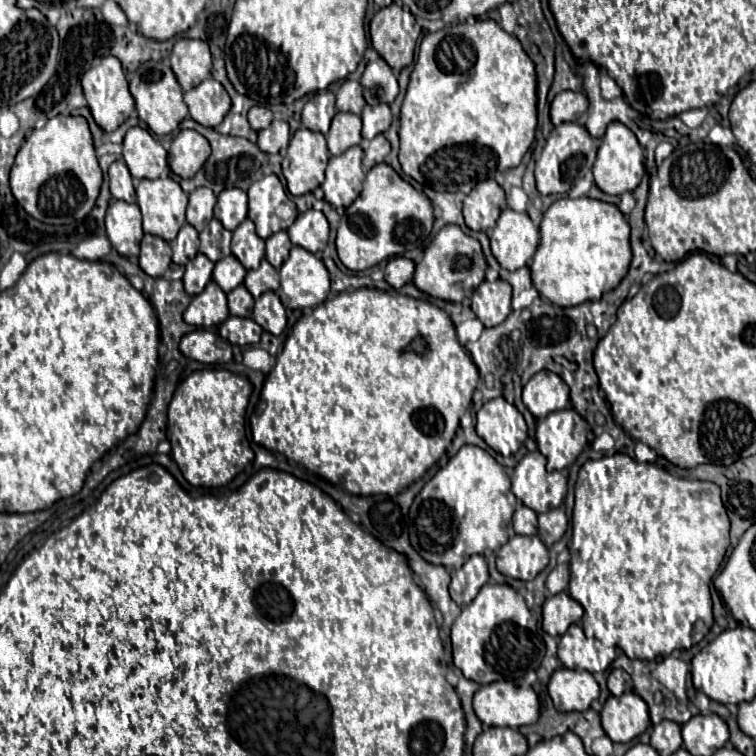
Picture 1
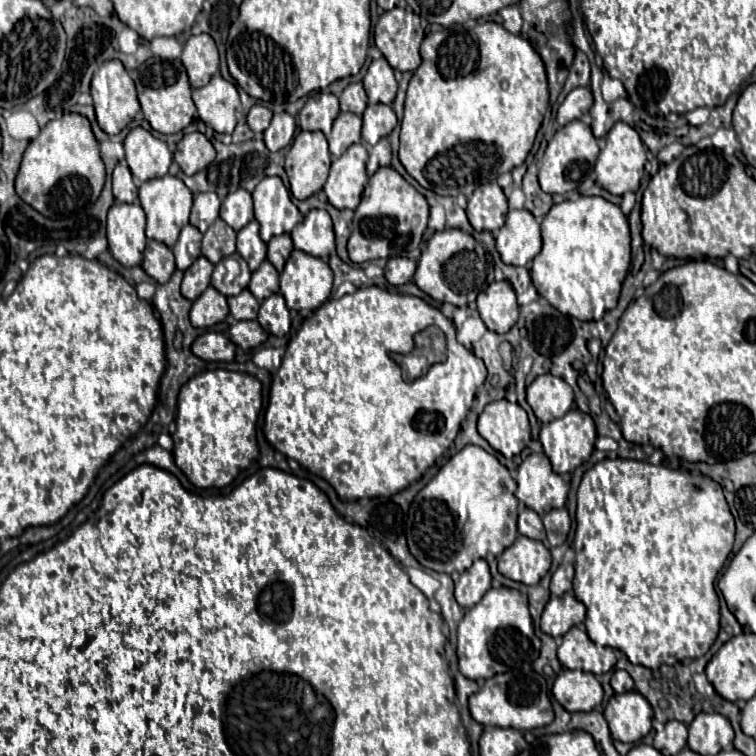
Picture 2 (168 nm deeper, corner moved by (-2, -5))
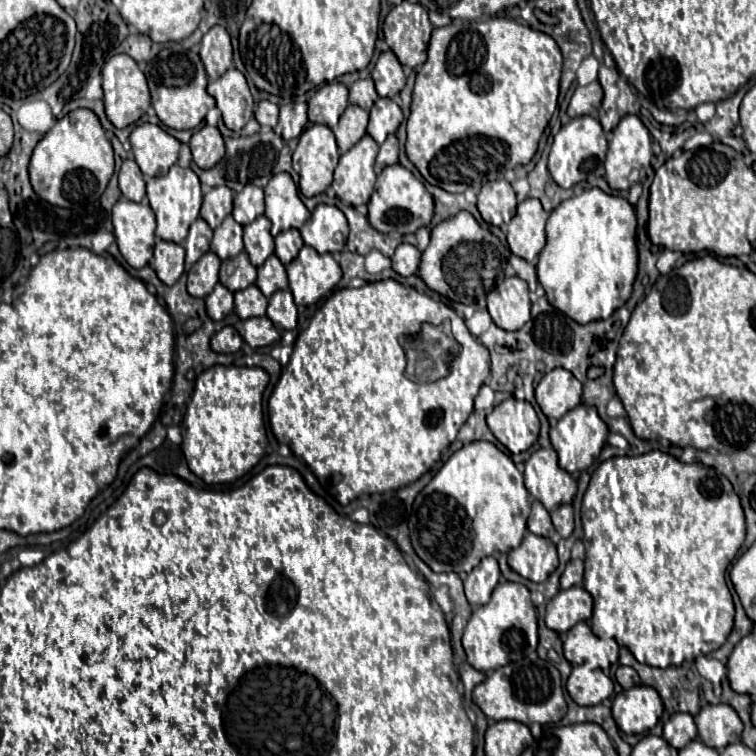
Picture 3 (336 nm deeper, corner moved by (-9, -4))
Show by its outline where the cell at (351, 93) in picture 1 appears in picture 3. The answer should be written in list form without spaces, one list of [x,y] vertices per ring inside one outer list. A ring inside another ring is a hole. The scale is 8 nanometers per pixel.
[[[367,77],[367,79],[359,79],[355,81],[351,87],[349,87],[349,103],[351,105],[359,105],[361,109],[369,111],[371,105],[379,99],[377,91],[375,91],[375,85],[373,85],[373,79]]]

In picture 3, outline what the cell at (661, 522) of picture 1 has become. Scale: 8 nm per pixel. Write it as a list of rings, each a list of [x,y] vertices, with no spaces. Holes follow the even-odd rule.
[[[649,451],[645,455],[637,455],[637,457],[615,457],[615,459],[607,459],[605,463],[601,463],[589,481],[589,489],[585,491],[585,499],[583,499],[583,509],[581,509],[581,523],[585,529],[583,535],[583,545],[587,551],[585,557],[585,581],[583,587],[591,593],[593,597],[593,617],[591,617],[591,629],[597,637],[611,637],[615,639],[619,645],[625,645],[639,663],[647,663],[651,667],[669,667],[673,665],[681,665],[685,659],[687,661],[695,661],[699,655],[707,655],[715,649],[719,649],[727,635],[733,629],[733,615],[735,615],[735,607],[733,607],[733,599],[731,593],[725,585],[725,571],[727,565],[731,563],[731,559],[737,555],[739,547],[745,541],[745,515],[739,503],[737,493],[733,491],[731,483],[727,477],[723,477],[721,473],[717,473],[711,467],[705,467],[701,463],[679,463],[675,457],[661,453],[661,451]]]

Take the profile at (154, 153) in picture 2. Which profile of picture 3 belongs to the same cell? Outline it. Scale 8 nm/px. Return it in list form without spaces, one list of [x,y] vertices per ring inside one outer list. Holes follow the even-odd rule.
[[[137,125],[129,141],[135,161],[145,175],[165,175],[165,171],[177,163],[181,143],[159,125]]]

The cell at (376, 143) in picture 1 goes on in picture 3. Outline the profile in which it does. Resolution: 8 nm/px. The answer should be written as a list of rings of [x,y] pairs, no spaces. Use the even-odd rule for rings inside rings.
[[[389,135],[389,139],[379,147],[379,155],[377,155],[377,161],[375,161],[375,171],[379,173],[387,165],[395,165],[397,163],[397,153],[399,153],[397,137]]]

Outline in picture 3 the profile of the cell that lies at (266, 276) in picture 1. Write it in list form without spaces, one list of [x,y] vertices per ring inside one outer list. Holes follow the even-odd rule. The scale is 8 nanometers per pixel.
[[[271,255],[265,265],[261,265],[257,269],[257,281],[255,285],[261,289],[261,293],[265,297],[269,297],[273,291],[279,291],[279,289],[287,289],[287,273],[285,273],[285,267],[281,265],[281,261]]]

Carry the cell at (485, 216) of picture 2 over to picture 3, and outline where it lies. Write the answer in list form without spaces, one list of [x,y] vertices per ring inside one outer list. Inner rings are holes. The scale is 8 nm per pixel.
[[[505,179],[485,183],[481,187],[481,193],[477,195],[477,209],[485,223],[501,227],[509,219],[509,209],[511,209],[511,219],[515,215],[517,209],[515,191]]]

